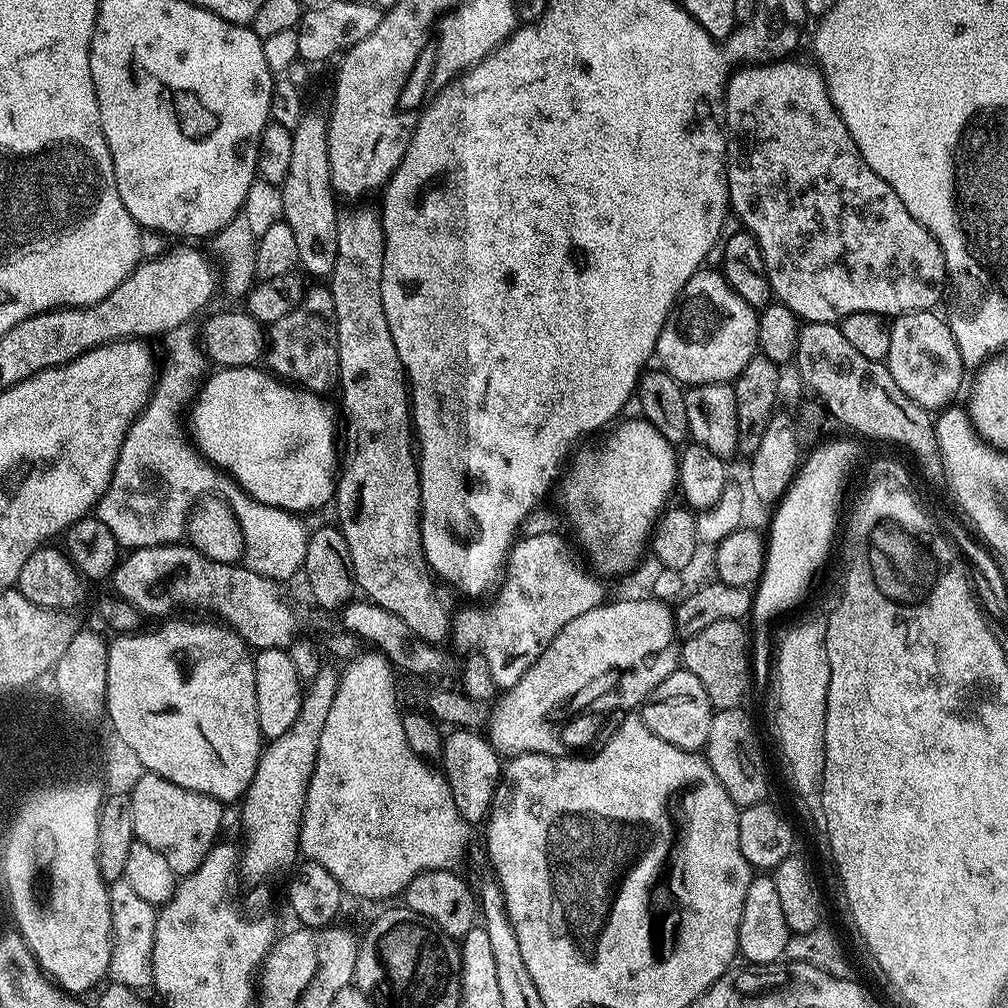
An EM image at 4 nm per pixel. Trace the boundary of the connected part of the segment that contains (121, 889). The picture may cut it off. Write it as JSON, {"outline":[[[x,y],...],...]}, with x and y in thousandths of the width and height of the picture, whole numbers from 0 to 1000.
{"outline":[[[122,871],[110,874],[109,884],[111,886],[111,949],[107,968],[121,978],[129,978],[136,982],[150,981],[156,898],[145,895],[145,891],[141,891],[141,887],[137,887],[137,883],[133,883],[133,879],[129,879],[129,875]]]}

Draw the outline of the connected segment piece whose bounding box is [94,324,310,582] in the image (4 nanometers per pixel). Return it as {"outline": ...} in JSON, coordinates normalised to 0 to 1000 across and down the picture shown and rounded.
{"outline":[[[187,321],[164,329],[163,362],[158,362],[151,394],[143,408],[127,425],[121,438],[111,477],[95,500],[93,512],[105,520],[118,543],[123,546],[173,540],[184,535],[187,514],[203,494],[217,494],[228,502],[242,531],[241,559],[256,569],[283,577],[302,563],[307,525],[293,508],[264,502],[234,481],[234,477],[211,464],[185,438],[179,423],[179,407],[193,394],[203,376],[204,354],[193,328]]]}

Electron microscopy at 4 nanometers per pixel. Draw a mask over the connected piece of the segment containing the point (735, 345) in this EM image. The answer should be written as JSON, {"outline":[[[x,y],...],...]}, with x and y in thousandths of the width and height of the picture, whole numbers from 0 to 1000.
{"outline":[[[695,268],[681,280],[675,289],[675,296],[659,321],[657,331],[651,340],[650,356],[655,357],[654,364],[664,369],[677,383],[688,381],[720,381],[729,378],[740,359],[752,352],[752,319],[751,307],[745,306],[720,280],[717,270],[713,268]]]}

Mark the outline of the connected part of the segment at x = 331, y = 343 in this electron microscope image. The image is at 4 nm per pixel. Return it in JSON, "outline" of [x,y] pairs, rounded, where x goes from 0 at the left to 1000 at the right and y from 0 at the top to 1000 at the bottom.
{"outline":[[[307,285],[290,305],[288,312],[280,312],[276,319],[265,322],[264,361],[279,378],[289,379],[307,389],[322,391],[334,384],[337,356],[328,285]]]}

